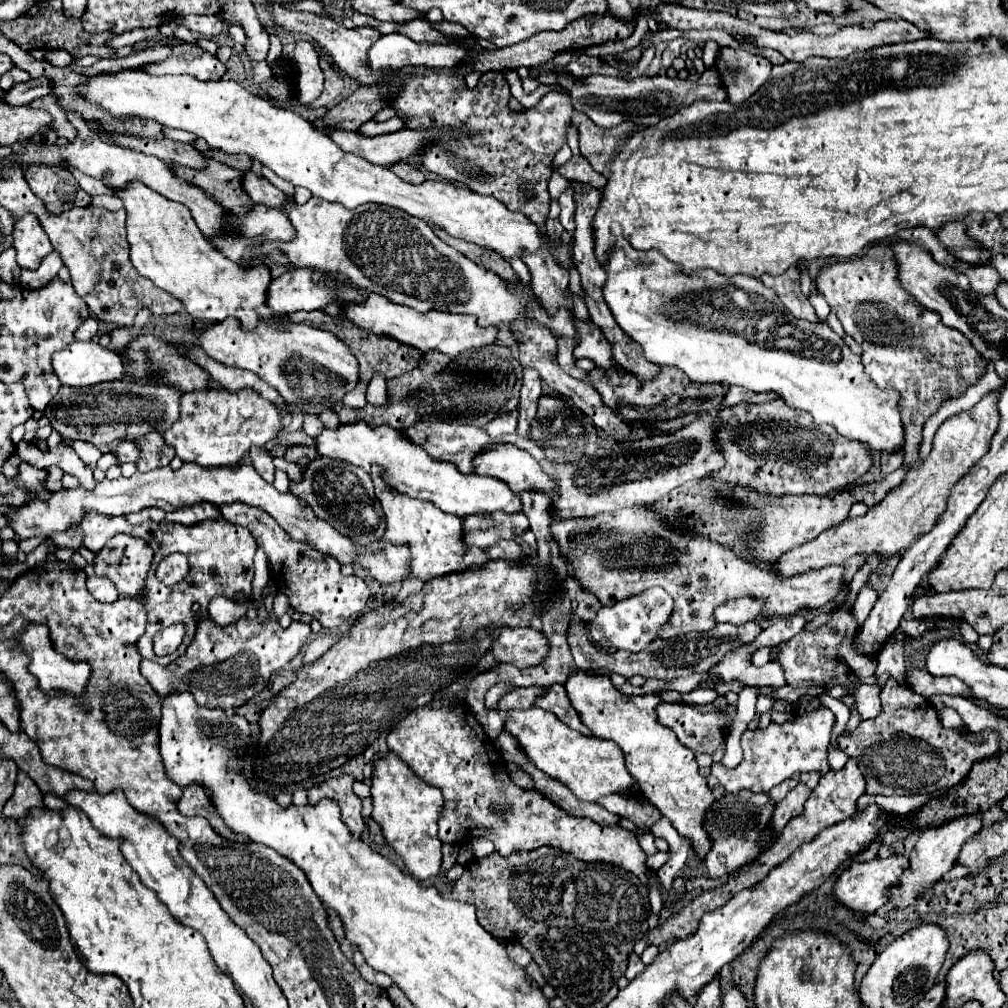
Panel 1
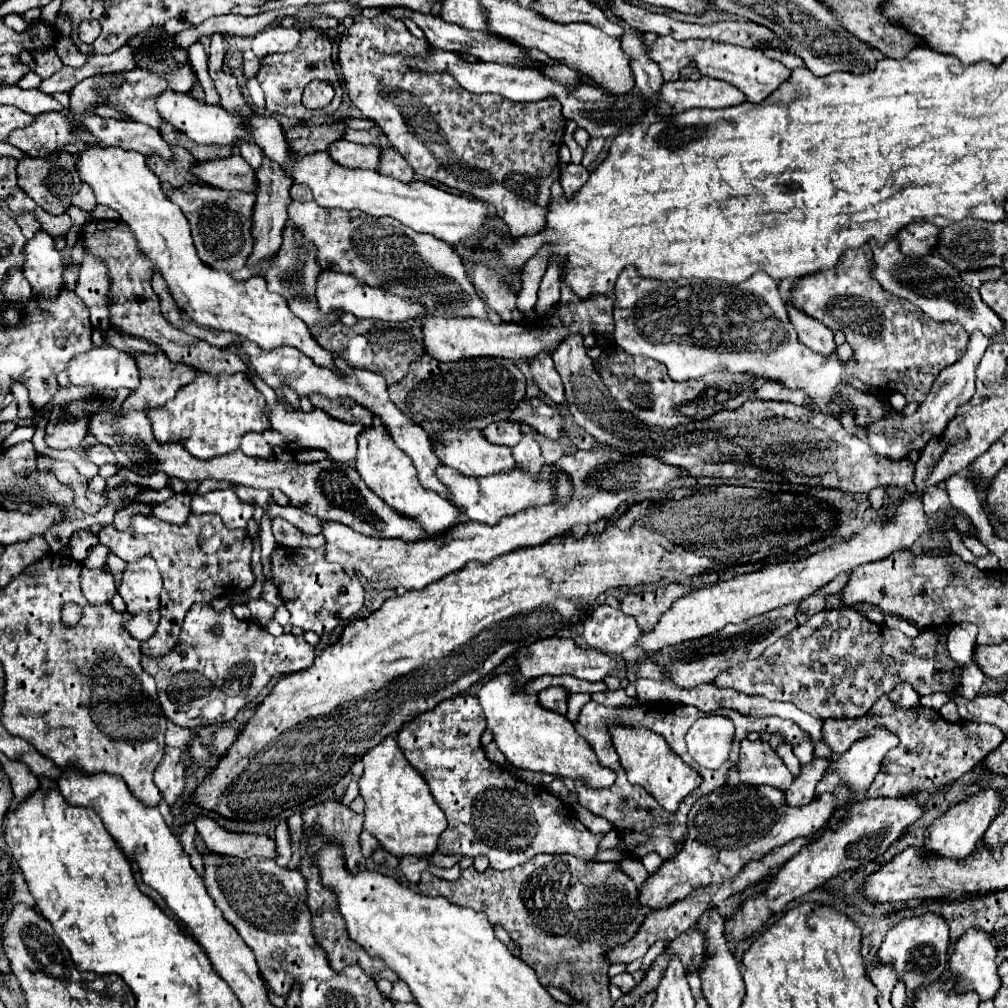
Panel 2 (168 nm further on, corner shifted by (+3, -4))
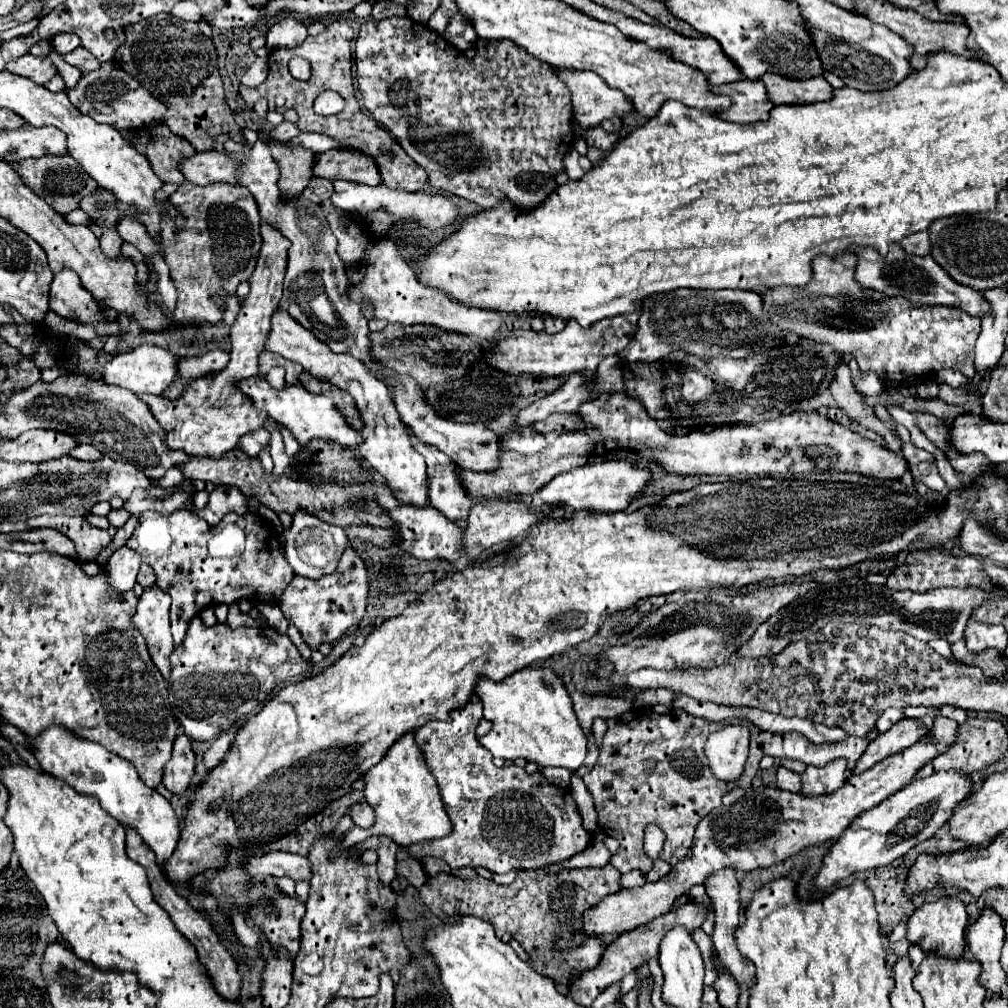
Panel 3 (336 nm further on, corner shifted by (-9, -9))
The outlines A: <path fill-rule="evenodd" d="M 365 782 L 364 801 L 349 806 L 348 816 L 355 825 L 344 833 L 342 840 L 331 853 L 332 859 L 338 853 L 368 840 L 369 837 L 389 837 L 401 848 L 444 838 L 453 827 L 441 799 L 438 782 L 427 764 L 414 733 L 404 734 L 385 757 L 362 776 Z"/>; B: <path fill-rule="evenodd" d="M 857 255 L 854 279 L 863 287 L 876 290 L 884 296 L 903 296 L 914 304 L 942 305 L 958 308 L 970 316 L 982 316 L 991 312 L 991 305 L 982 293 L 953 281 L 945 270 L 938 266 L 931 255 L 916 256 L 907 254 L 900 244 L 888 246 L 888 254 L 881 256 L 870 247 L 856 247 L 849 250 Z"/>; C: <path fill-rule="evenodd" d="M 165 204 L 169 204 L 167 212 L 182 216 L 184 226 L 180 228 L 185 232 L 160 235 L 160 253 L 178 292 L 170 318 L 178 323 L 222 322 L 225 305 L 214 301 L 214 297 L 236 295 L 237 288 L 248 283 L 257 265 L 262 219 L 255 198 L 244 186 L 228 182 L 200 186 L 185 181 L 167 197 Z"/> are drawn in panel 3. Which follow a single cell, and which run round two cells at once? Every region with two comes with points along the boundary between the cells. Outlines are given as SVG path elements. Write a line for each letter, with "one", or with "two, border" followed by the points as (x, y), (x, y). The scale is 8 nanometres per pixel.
A: two, border (364, 801), (372, 807), (373, 825), (367, 828), (355, 825)
B: one
C: one

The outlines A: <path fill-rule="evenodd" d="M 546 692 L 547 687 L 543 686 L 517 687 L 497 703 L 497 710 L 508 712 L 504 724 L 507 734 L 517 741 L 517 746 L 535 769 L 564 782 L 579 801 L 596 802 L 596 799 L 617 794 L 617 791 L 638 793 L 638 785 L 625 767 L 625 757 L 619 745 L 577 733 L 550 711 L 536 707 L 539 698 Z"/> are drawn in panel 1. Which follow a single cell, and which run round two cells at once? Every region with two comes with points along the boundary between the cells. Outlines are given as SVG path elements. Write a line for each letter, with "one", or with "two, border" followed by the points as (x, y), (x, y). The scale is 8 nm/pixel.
A: two, border (534, 706), (524, 709), (514, 708), (506, 710)

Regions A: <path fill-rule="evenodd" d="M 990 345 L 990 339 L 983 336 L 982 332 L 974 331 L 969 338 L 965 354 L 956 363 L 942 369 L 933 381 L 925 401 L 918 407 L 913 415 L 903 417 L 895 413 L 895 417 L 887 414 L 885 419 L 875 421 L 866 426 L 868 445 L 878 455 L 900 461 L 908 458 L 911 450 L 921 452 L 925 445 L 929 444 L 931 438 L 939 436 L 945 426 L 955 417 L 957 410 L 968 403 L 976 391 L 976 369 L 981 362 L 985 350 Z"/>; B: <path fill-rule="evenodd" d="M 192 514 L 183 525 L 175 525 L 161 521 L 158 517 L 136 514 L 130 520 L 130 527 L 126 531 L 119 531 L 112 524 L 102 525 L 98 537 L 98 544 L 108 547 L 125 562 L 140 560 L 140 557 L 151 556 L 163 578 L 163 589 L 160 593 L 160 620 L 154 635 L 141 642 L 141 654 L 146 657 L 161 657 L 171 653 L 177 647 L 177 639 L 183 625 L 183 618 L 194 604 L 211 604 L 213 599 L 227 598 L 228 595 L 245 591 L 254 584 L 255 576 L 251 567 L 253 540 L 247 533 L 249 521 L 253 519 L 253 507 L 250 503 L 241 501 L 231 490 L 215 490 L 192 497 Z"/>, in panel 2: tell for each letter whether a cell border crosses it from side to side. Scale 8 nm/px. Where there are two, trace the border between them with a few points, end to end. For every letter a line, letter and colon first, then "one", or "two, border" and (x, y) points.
A: one
B: two, border (192, 514), (215, 514), (229, 529), (246, 531)

